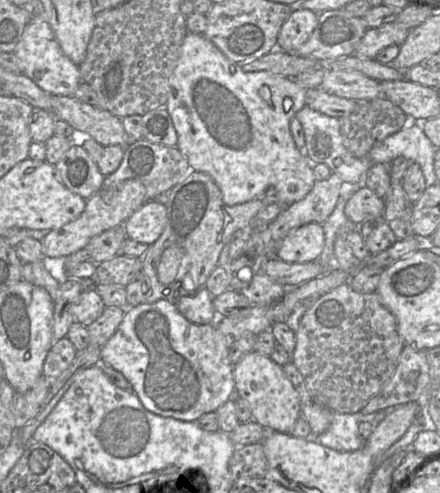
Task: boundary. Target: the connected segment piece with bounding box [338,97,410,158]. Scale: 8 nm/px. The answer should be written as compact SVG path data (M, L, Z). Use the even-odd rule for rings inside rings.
M385 97L356 101L357 106L350 114L338 118L344 145L354 157L364 157L377 143L410 122L405 113Z

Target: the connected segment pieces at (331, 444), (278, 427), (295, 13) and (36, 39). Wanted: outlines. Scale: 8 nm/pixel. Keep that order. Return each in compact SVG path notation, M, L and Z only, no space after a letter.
M360 411L352 414L333 413L329 428L316 440L323 446L341 452L351 452L362 448L364 442L358 435L358 425L362 422Z
M252 351L237 362L233 369L235 395L245 400L251 408L253 420L263 426L267 432L289 433L301 416L299 394L286 377L282 366L269 356Z
M304 8L293 10L279 31L277 44L283 51L293 54L309 39L317 23L316 12Z
M32 18L15 47L20 71L49 95L73 96L80 84L80 69L61 50L55 34L43 18Z

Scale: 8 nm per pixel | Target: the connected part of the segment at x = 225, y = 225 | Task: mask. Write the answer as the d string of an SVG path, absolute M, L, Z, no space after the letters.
M191 172L191 174L181 183L175 185L167 192L168 220L160 237L151 245L141 258L141 272L147 277L150 287L150 294L144 303L154 303L158 300L168 300L176 305L180 297L180 288L172 290L172 284L165 286L159 282L157 269L163 252L168 247L177 247L183 250L183 259L179 271L191 276L188 284L184 283L185 290L195 289L195 294L199 289L194 288L197 279L200 280L202 287L214 269L218 266L220 254L224 246L230 243L230 237L240 229L249 229L252 219L257 213L267 205L275 203L275 197L260 197L249 202L226 206L222 199L222 193L212 179L203 172Z

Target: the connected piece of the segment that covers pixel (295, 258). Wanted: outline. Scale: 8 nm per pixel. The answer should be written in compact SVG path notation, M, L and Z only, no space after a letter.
M308 223L291 230L282 240L277 258L288 263L308 263L319 259L325 245L322 224Z

